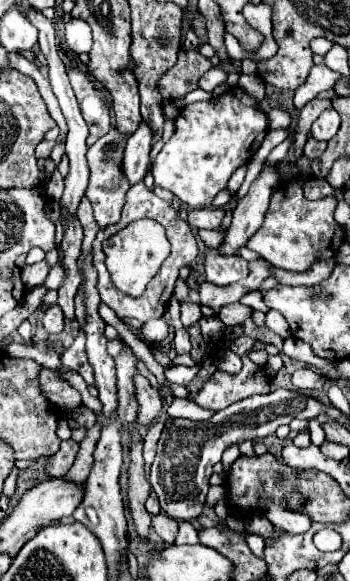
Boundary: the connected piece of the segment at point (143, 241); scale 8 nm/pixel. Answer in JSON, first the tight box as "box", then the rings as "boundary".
{"box":[102,220,170,296],"boundary":[[[154,220],[132,222],[128,228],[110,236],[102,244],[102,248],[106,254],[106,266],[112,276],[112,282],[116,284],[116,288],[124,290],[130,296],[140,296],[144,292],[148,280],[152,280],[152,276],[158,272],[158,268],[170,254],[170,242],[166,238],[166,232]]]}

